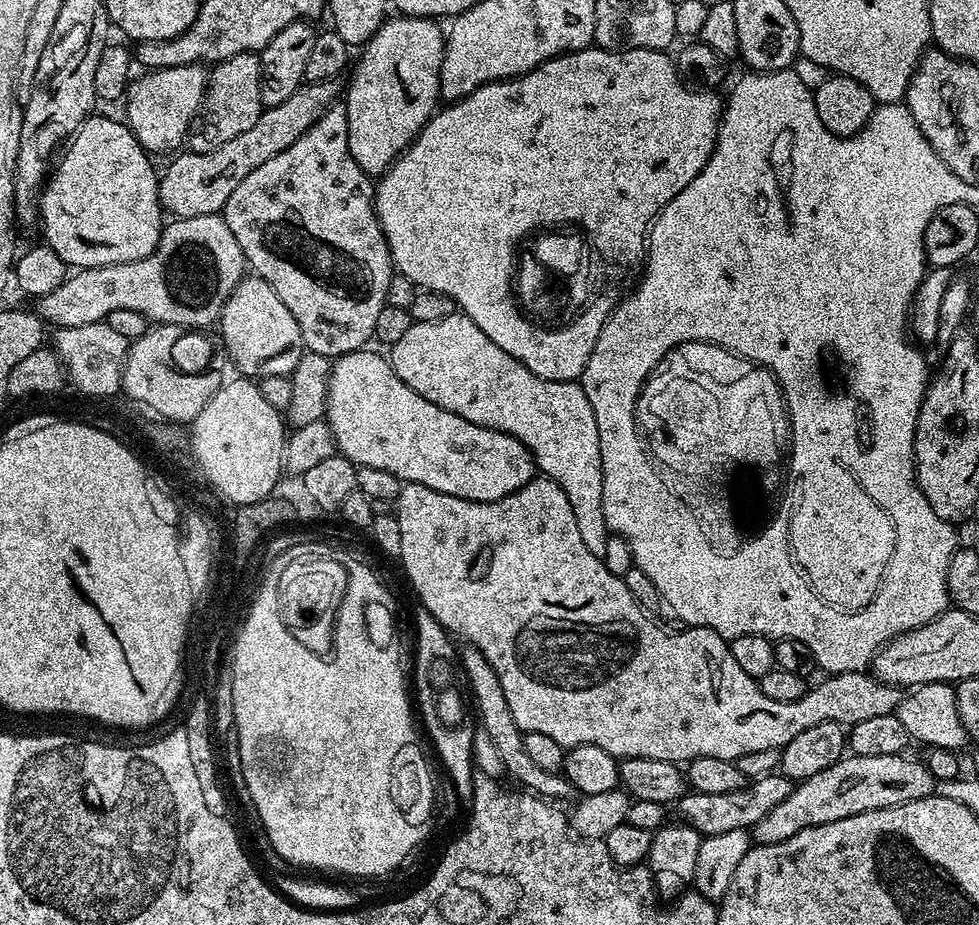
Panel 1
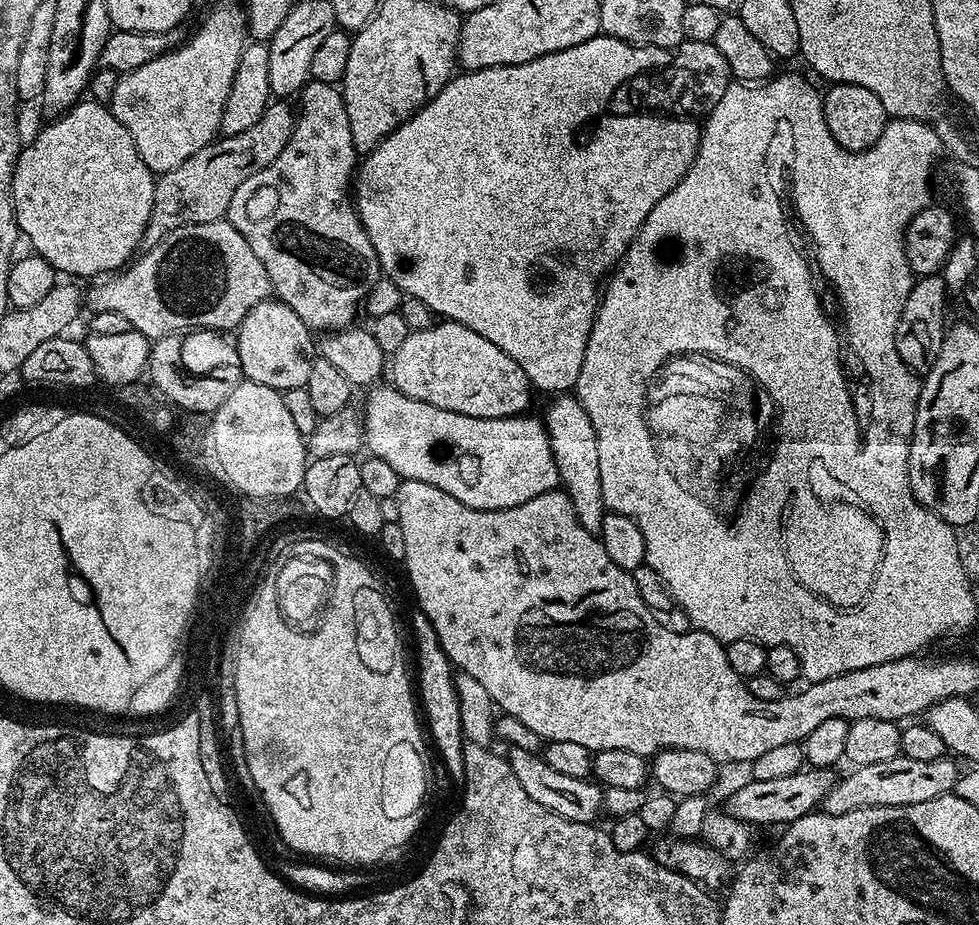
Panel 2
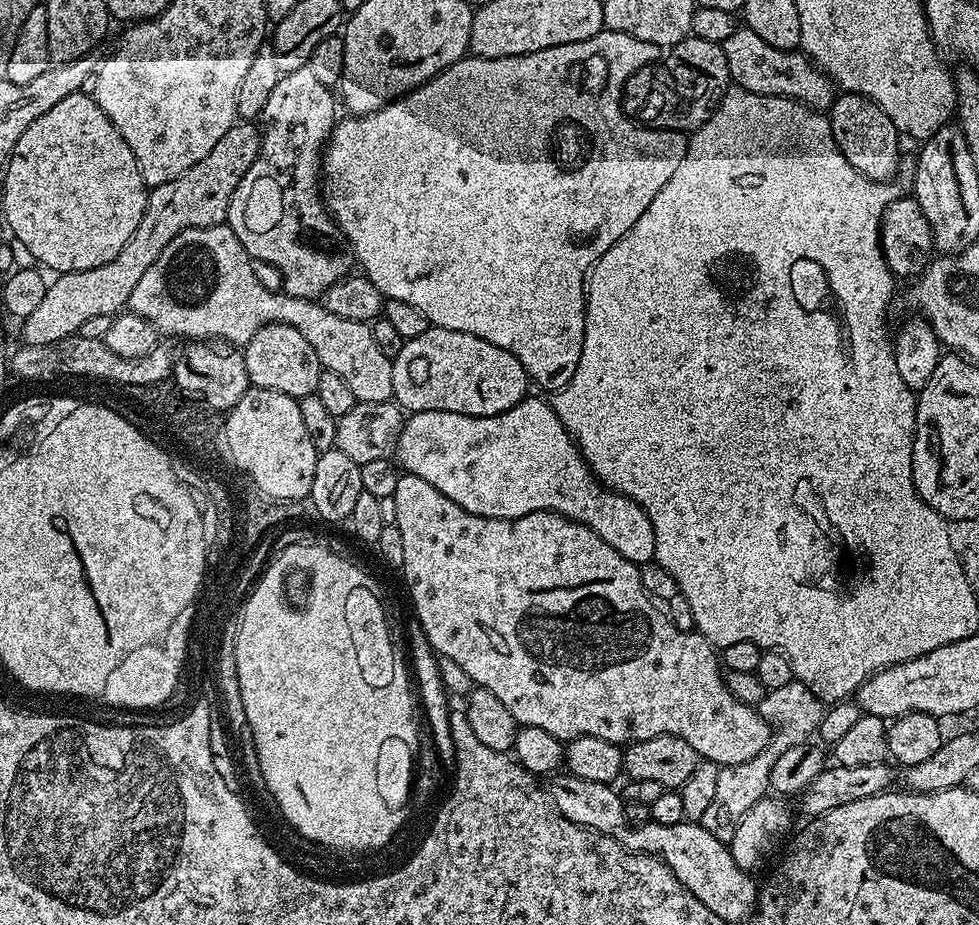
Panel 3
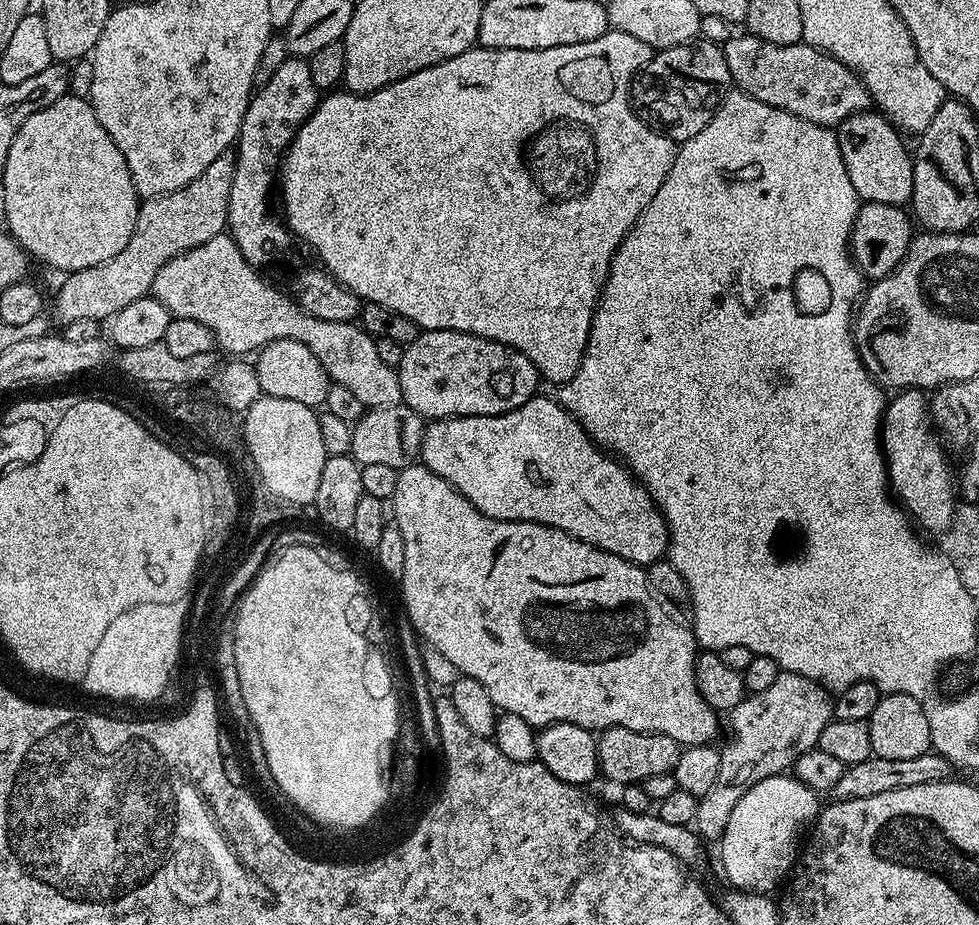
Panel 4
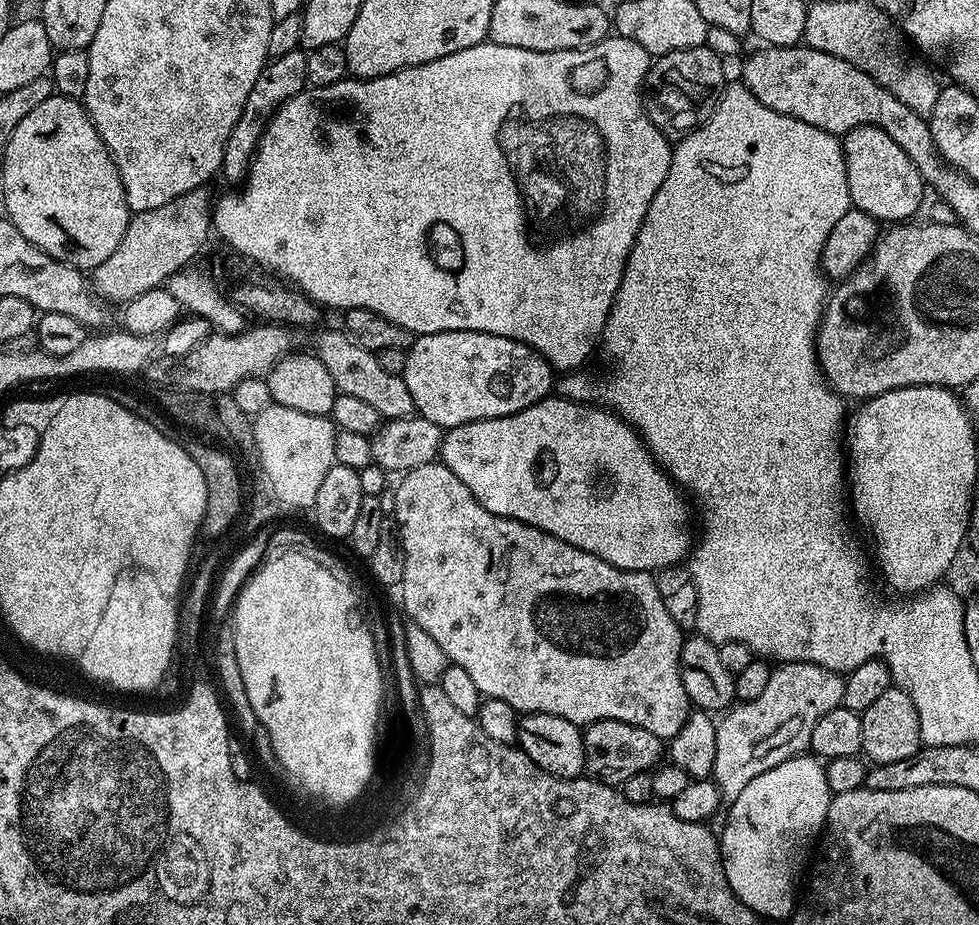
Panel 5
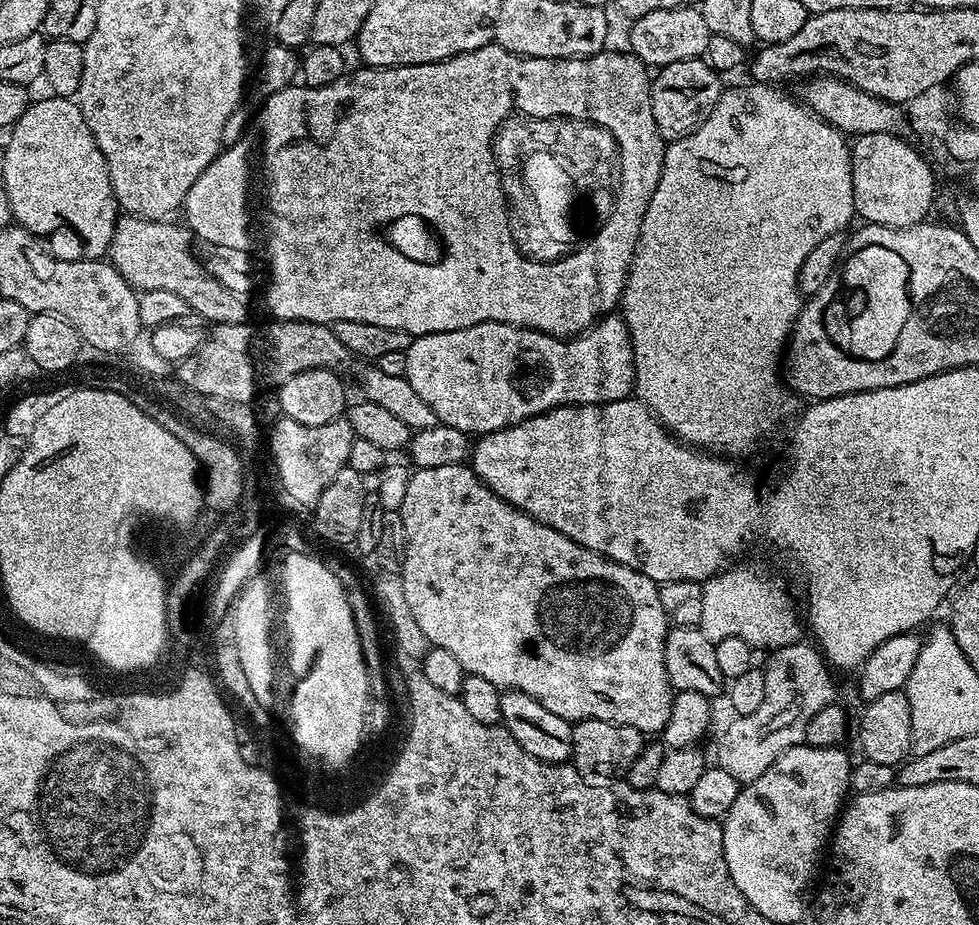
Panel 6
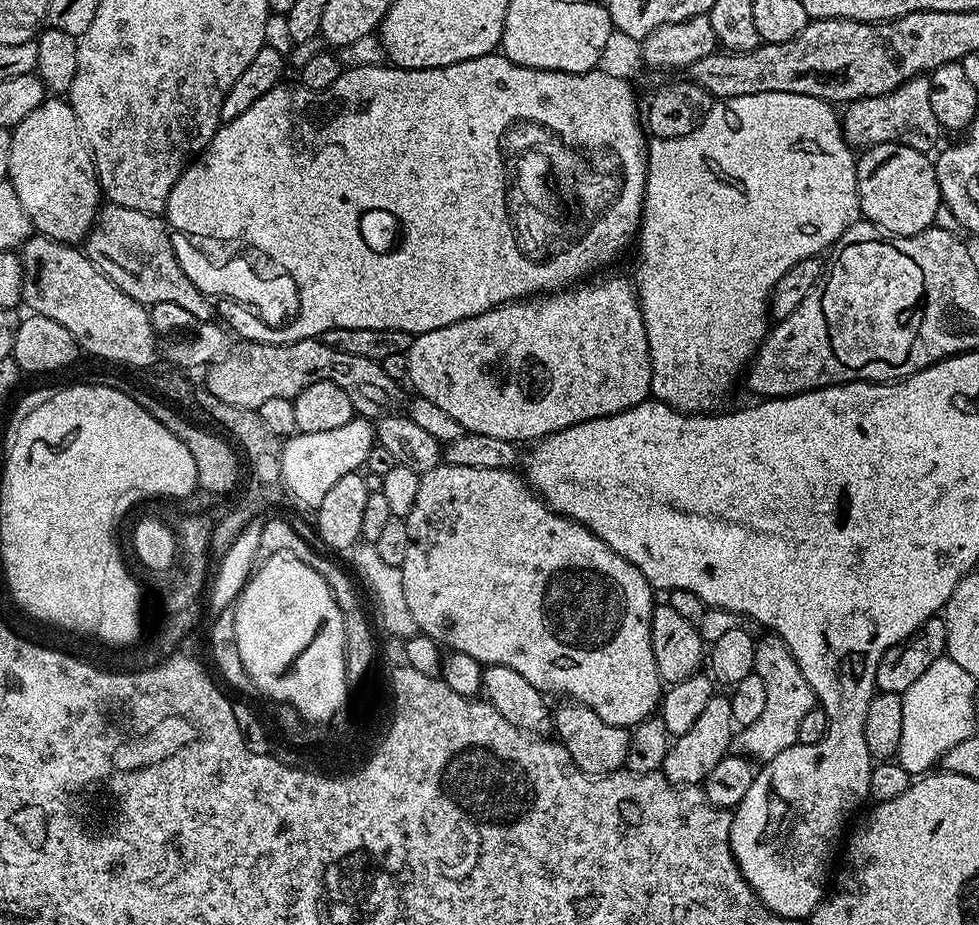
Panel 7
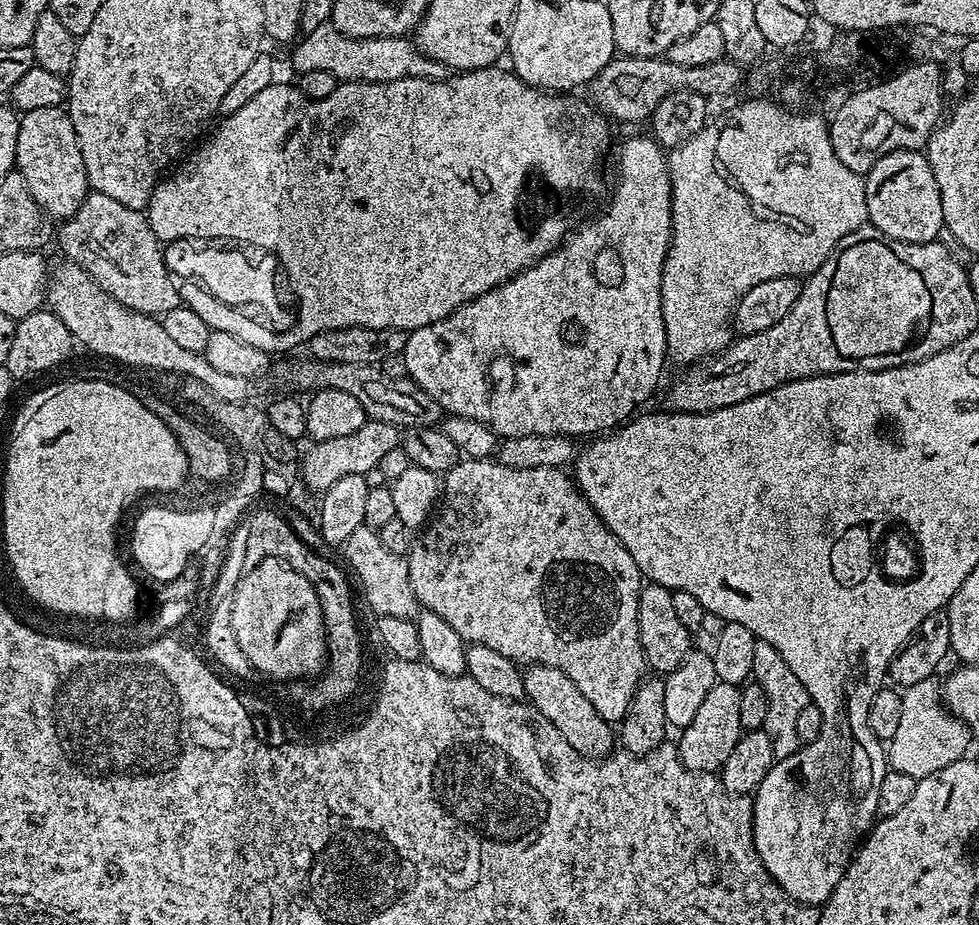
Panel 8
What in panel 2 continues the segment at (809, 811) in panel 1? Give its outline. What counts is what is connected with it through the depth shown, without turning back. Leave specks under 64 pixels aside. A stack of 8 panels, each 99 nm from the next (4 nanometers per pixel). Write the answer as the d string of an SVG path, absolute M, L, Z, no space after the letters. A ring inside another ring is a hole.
M901 754L890 762L874 762L874 766L862 766L852 770L849 776L841 775L835 786L826 794L822 808L830 814L846 814L859 808L885 808L886 806L910 806L914 802L930 802L930 798L949 795L957 787L962 775L952 758L934 762L917 762Z

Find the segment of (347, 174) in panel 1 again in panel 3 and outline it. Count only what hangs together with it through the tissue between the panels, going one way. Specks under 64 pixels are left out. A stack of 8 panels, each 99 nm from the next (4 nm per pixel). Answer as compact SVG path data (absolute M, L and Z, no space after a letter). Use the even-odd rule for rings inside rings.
M307 66L283 73L258 117L262 125L260 152L250 170L246 170L242 182L238 182L228 207L226 223L234 230L238 242L242 242L253 261L260 263L261 260L277 268L284 279L283 291L307 300L323 297L330 286L339 284L354 268L349 245L324 205L322 195L322 157L328 139L332 137L332 130L338 123L336 104L338 108L333 89L322 86L322 82L318 82L318 77Z

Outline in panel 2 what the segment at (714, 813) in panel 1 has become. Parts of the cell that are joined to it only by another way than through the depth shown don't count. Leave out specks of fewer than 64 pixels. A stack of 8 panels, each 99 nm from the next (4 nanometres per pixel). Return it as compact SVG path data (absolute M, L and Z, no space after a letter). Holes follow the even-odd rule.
M799 768L790 778L773 778L767 782L749 779L748 784L736 788L728 796L726 811L728 815L746 822L750 826L756 824L780 824L787 826L798 818L808 816L823 805L826 794L835 786L837 773L831 768Z

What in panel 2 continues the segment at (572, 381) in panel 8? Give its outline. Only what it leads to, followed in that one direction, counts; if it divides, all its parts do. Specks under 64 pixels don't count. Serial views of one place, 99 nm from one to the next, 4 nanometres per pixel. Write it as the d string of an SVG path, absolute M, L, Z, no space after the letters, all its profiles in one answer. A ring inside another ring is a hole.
M441 319L426 330L409 332L406 342L391 353L390 376L391 372L391 383L403 396L418 398L418 402L430 402L430 406L442 406L442 410L454 410L470 418L519 416L529 411L528 403L534 397L534 389L522 366L518 366L510 354L498 350L498 346L482 338L482 334L474 334L474 330L453 320Z

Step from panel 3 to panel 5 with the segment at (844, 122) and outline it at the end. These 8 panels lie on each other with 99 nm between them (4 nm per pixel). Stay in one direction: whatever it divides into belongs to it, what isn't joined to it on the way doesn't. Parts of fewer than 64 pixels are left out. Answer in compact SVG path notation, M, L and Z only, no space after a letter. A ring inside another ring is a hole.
M858 126L842 138L846 182L851 207L873 216L878 222L908 222L924 200L926 185L918 174L918 166L910 162L910 154L886 134L874 126Z

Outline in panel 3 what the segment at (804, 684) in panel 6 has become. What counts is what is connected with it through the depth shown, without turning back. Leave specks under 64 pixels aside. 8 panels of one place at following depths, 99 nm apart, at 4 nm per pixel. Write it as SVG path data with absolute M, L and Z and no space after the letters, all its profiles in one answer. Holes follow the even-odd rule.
M793 678L789 684L781 686L778 690L765 691L762 702L758 705L758 711L769 724L774 726L771 740L754 758L741 764L721 767L714 799L711 800L706 814L702 814L698 822L706 830L710 830L714 838L725 842L731 842L734 838L734 830L738 830L738 822L742 822L742 814L746 814L746 810L750 810L750 806L754 806L759 800L765 799L769 791L770 766L774 766L774 762L778 760L778 754L790 750L790 746L805 743L811 737L808 735L811 732L813 735L819 729L820 720L826 708L809 688Z

